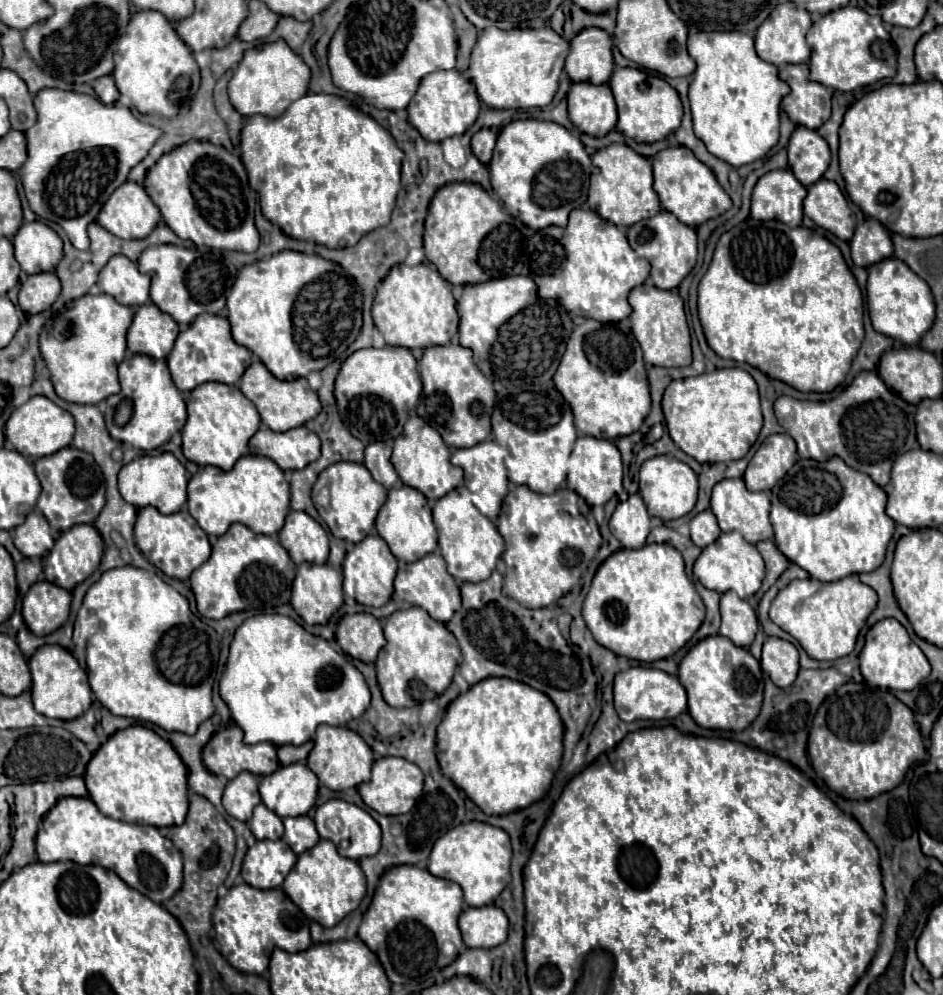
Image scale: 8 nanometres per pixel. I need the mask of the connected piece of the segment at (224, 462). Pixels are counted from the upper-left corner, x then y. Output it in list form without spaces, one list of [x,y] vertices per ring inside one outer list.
[[[202,384],[188,398],[188,422],[182,428],[184,456],[200,466],[216,466],[230,470],[248,450],[248,440],[260,426],[256,406],[236,388],[228,384]]]

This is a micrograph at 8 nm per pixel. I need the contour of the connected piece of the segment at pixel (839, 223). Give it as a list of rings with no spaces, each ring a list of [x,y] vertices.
[[[818,180],[808,188],[808,196],[804,200],[804,214],[812,218],[812,222],[840,240],[850,240],[854,234],[854,214],[842,194],[842,190],[830,180]]]

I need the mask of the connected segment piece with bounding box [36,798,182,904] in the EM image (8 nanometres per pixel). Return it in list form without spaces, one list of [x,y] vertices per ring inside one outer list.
[[[90,798],[60,800],[42,820],[36,836],[36,854],[40,862],[72,860],[76,864],[94,864],[116,872],[130,888],[154,902],[164,902],[182,886],[182,856],[174,844],[154,826],[138,826],[108,818],[98,812]]]

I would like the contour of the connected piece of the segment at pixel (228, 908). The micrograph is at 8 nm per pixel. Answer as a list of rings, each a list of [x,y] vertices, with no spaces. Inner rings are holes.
[[[238,884],[218,900],[212,924],[216,932],[218,952],[244,974],[264,974],[274,948],[286,952],[302,952],[312,946],[310,926],[302,910],[286,896],[284,890],[258,890],[248,884]]]

